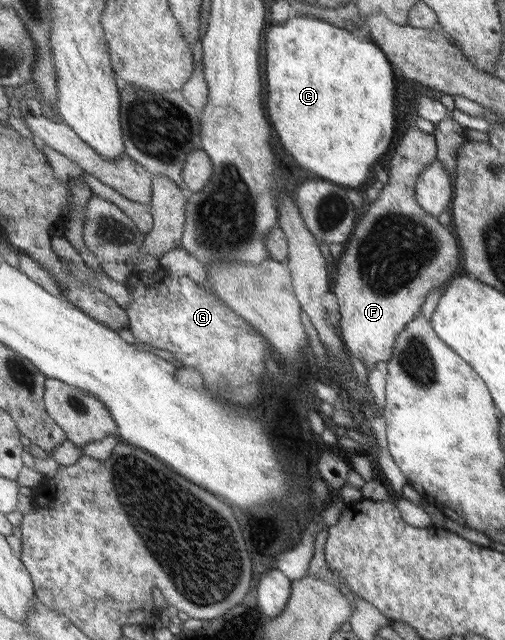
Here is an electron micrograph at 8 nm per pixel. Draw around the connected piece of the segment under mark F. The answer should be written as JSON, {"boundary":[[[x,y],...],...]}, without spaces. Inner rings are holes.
{"boundary":[[[410,128],[404,137],[394,155],[392,155],[392,160],[390,161],[389,180],[382,190],[379,191],[379,197],[377,200],[372,201],[370,207],[366,210],[364,217],[361,217],[360,223],[356,225],[355,232],[352,233],[352,239],[346,243],[342,254],[340,255],[340,261],[338,263],[338,276],[335,279],[335,286],[333,287],[332,300],[336,304],[340,312],[339,321],[339,331],[341,332],[342,344],[346,348],[348,355],[353,355],[358,358],[364,367],[371,372],[376,363],[384,361],[388,364],[395,350],[395,345],[397,343],[397,337],[404,328],[407,327],[412,320],[420,313],[420,305],[424,303],[426,295],[430,293],[435,287],[439,286],[440,283],[446,282],[448,277],[452,277],[458,269],[458,243],[454,239],[454,235],[448,231],[446,226],[443,226],[438,222],[436,217],[432,217],[430,213],[426,213],[420,206],[418,199],[415,197],[415,185],[419,180],[419,175],[434,161],[437,160],[438,156],[438,143],[435,141],[434,134],[424,133],[420,129]]]}

